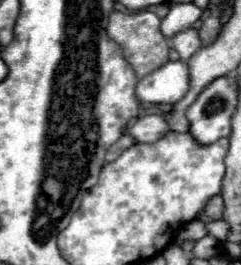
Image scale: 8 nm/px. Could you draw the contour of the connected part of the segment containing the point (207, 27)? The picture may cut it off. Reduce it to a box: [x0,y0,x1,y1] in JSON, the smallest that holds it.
[200,16,220,46]

